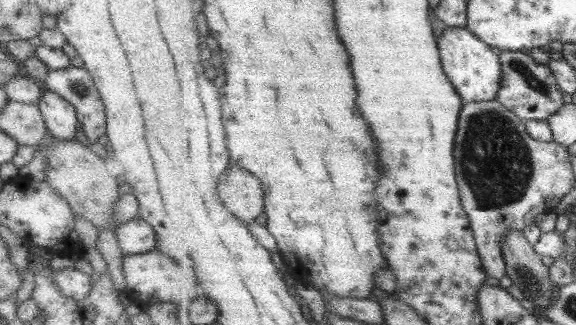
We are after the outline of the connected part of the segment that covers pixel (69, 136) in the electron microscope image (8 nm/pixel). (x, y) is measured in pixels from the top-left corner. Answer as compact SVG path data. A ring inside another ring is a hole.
M43 90L36 101L46 129L57 140L73 140L79 128L74 107L51 91Z

